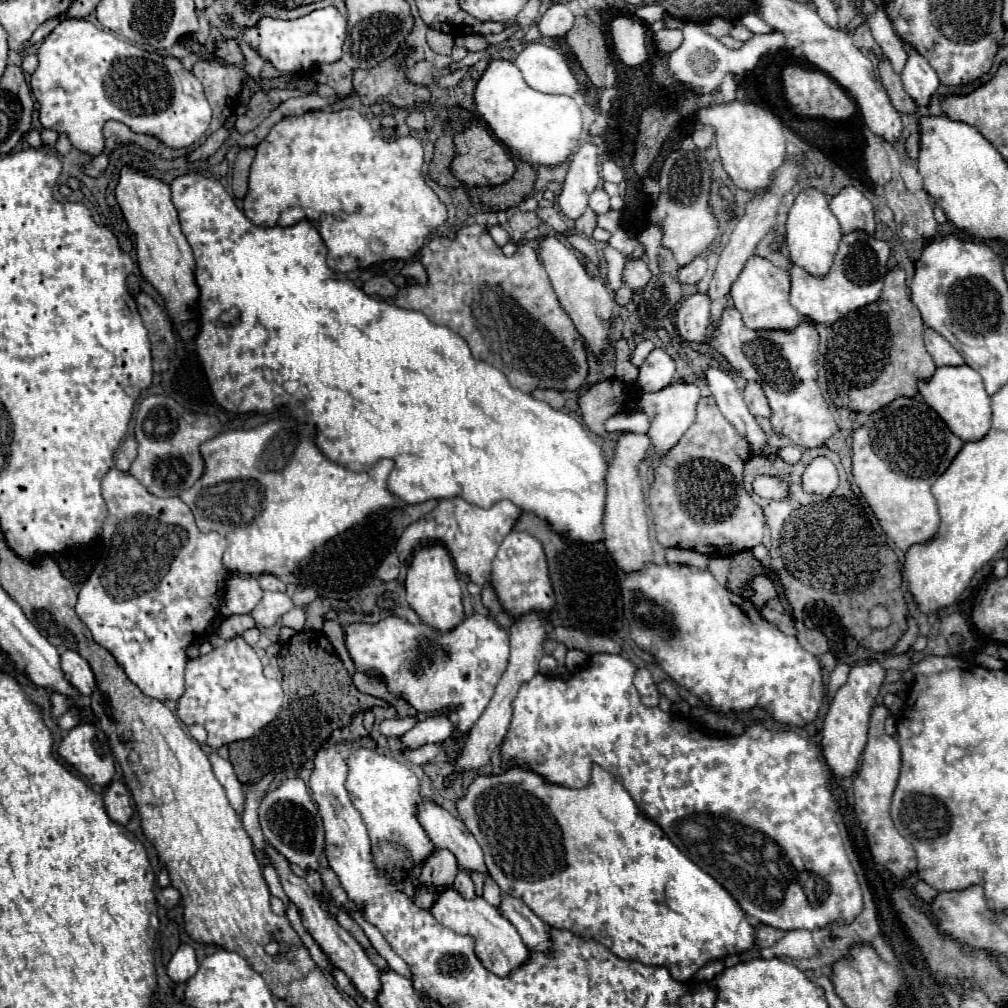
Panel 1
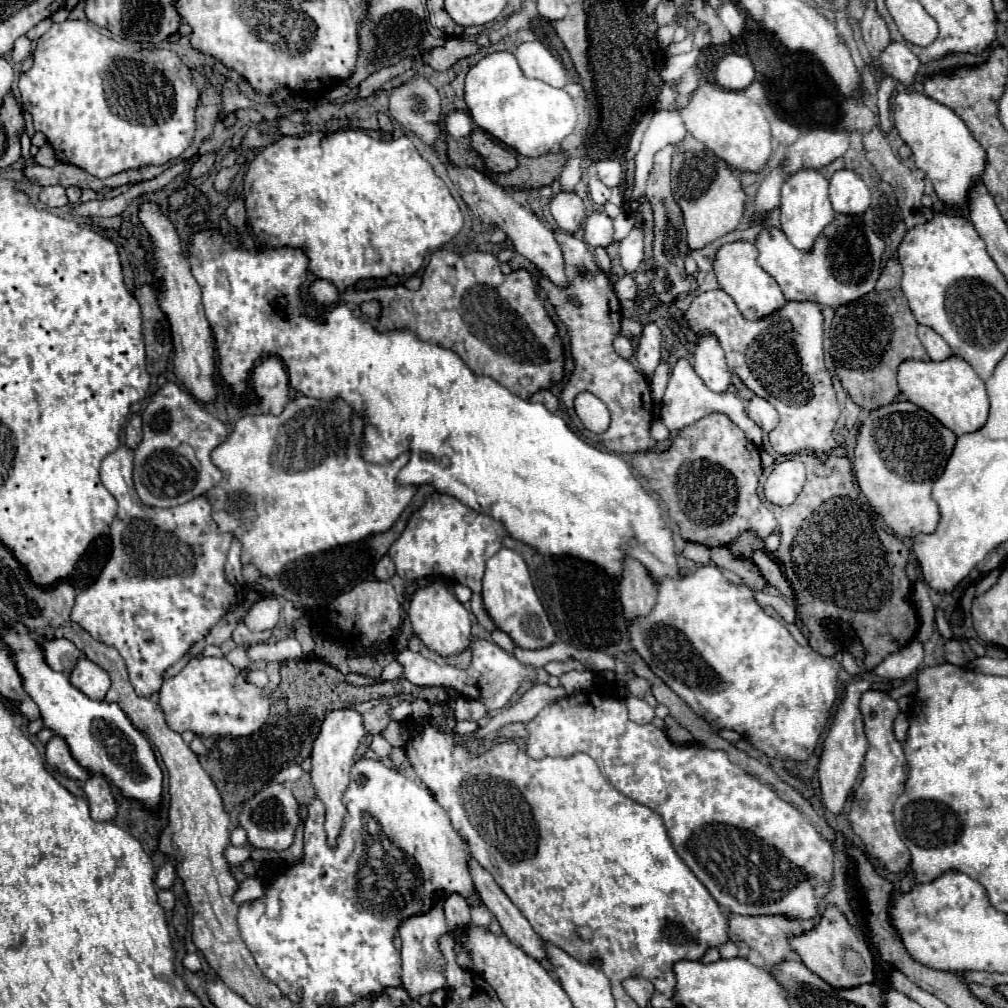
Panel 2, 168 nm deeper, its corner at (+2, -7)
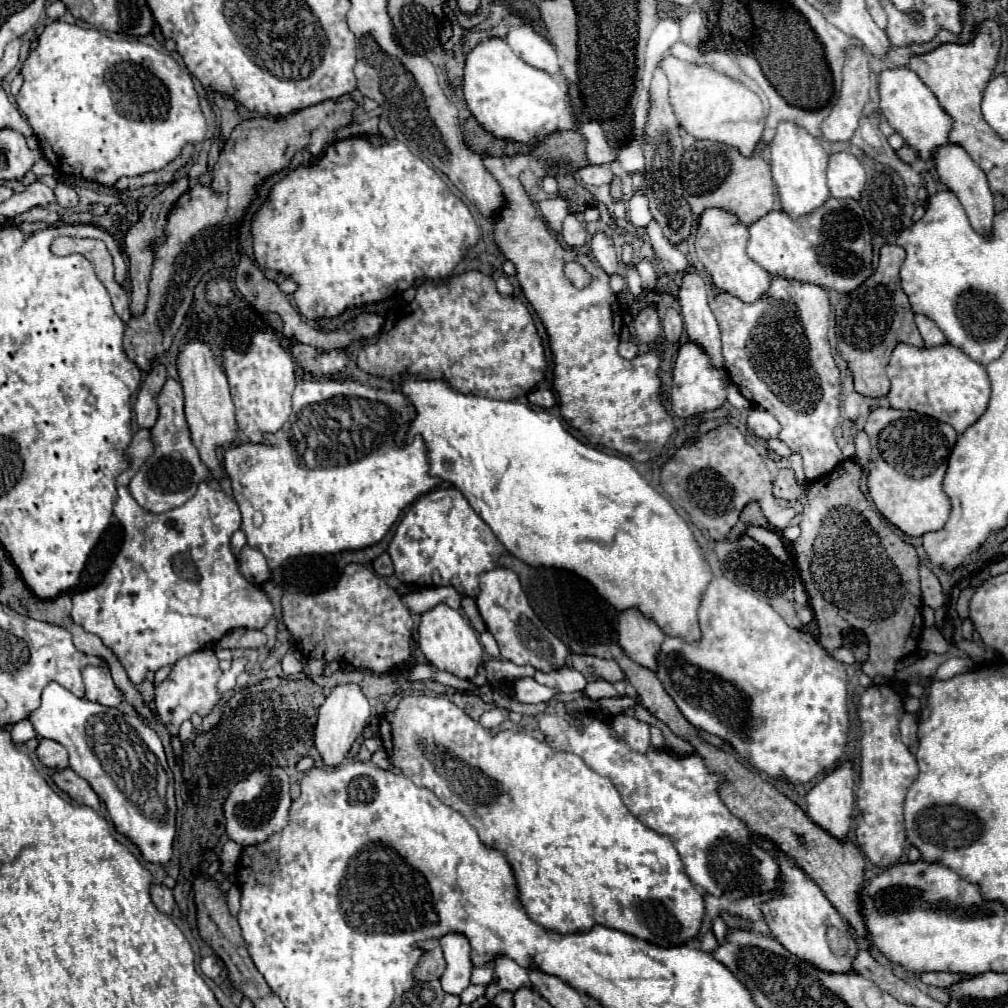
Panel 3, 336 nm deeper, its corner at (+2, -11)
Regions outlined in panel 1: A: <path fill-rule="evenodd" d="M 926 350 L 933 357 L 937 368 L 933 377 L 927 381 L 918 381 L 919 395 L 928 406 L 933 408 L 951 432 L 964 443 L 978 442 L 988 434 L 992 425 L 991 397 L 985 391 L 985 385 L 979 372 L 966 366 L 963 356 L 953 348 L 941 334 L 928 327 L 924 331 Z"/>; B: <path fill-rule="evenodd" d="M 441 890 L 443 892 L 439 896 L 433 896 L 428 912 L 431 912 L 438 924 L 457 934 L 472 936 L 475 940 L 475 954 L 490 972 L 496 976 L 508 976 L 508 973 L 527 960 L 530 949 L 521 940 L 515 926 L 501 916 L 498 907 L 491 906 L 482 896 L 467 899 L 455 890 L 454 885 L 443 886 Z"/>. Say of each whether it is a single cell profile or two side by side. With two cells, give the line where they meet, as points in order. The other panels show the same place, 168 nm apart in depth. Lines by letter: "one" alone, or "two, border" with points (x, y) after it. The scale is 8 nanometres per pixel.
A: two, border (964, 364), (950, 365), (937, 367)
B: one

